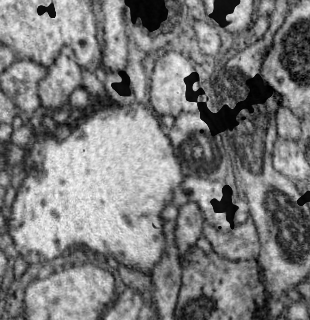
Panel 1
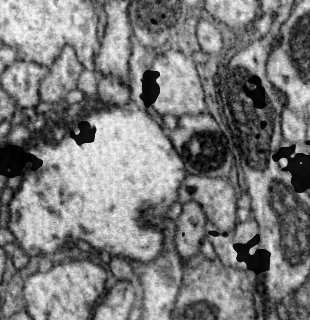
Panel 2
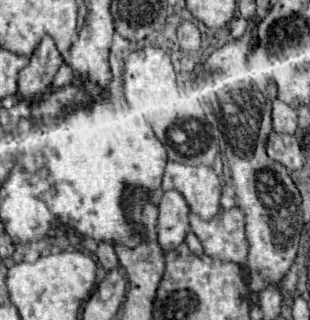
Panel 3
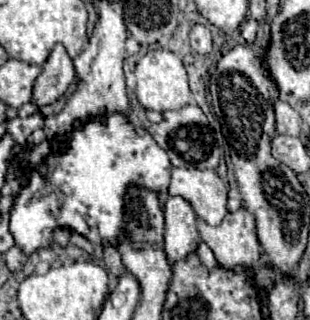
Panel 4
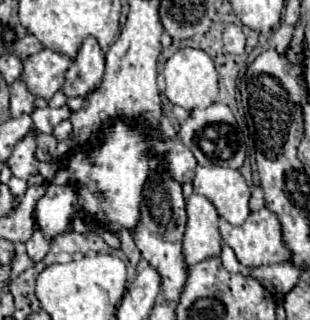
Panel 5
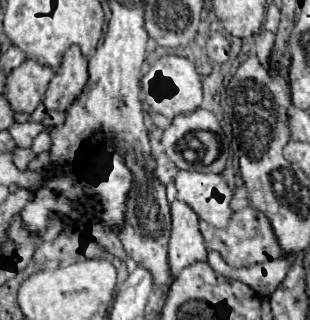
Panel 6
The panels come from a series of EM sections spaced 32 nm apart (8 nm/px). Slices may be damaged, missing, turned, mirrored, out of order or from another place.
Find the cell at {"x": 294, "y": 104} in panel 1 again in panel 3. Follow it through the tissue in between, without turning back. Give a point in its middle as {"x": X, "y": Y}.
{"x": 290, "y": 40}

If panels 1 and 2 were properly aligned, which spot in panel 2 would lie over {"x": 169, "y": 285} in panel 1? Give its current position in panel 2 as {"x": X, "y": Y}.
{"x": 167, "y": 284}

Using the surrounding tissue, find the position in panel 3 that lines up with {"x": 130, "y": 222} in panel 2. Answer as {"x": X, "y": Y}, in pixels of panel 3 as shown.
{"x": 117, "y": 210}

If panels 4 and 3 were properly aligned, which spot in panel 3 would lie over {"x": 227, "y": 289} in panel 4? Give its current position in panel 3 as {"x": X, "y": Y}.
{"x": 217, "y": 284}

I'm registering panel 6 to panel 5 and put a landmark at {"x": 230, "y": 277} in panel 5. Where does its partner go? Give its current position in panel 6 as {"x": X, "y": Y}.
{"x": 217, "y": 277}

